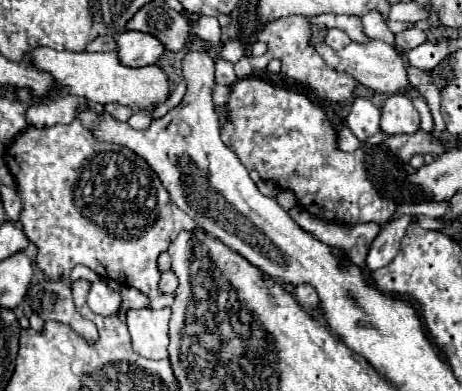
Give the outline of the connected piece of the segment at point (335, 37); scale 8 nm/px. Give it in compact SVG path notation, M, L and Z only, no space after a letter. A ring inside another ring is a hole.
M329 29L327 37L325 37L325 43L327 43L331 49L339 51L339 49L347 47L347 45L351 43L351 39L349 39L341 29Z

